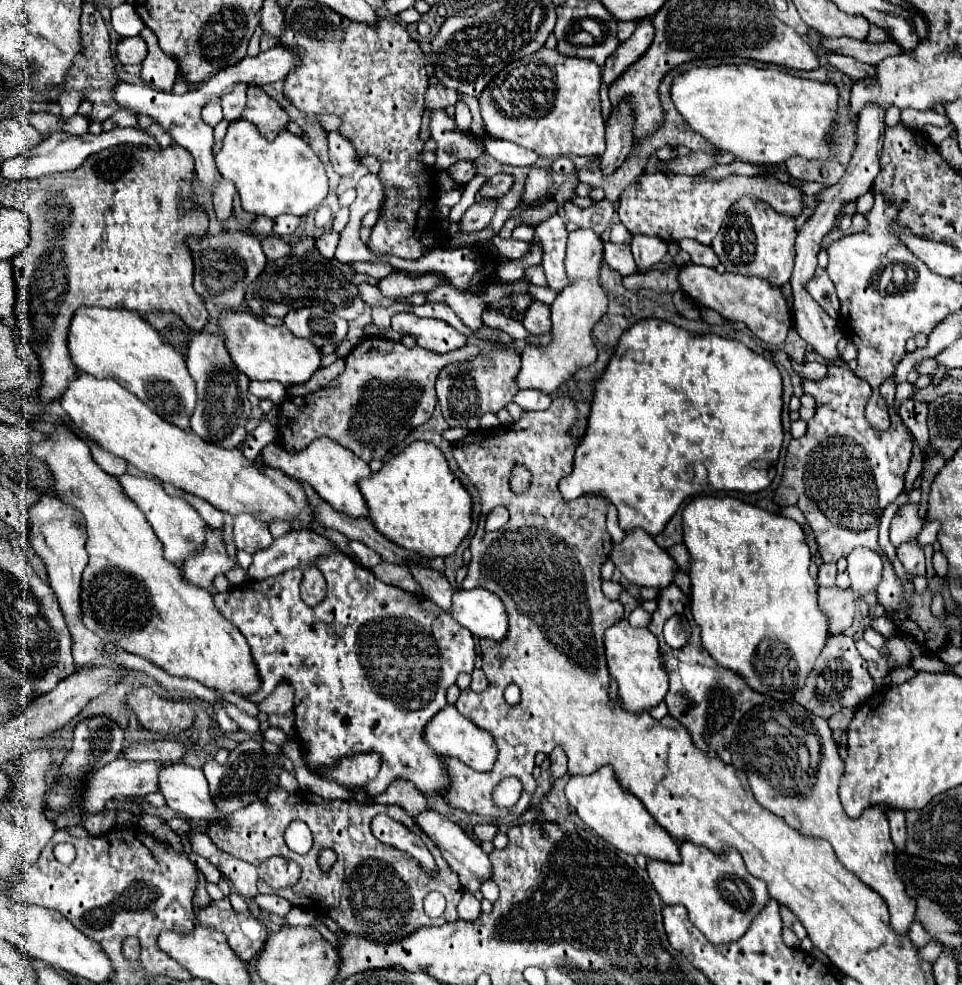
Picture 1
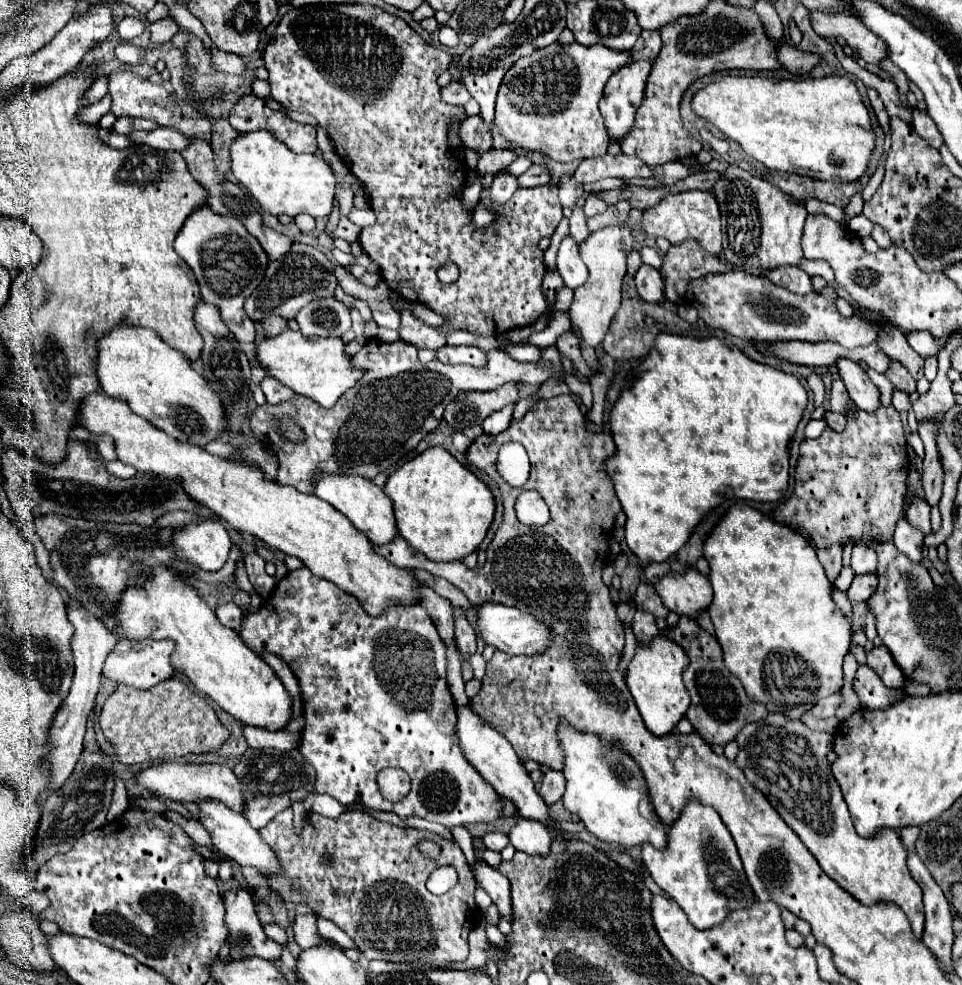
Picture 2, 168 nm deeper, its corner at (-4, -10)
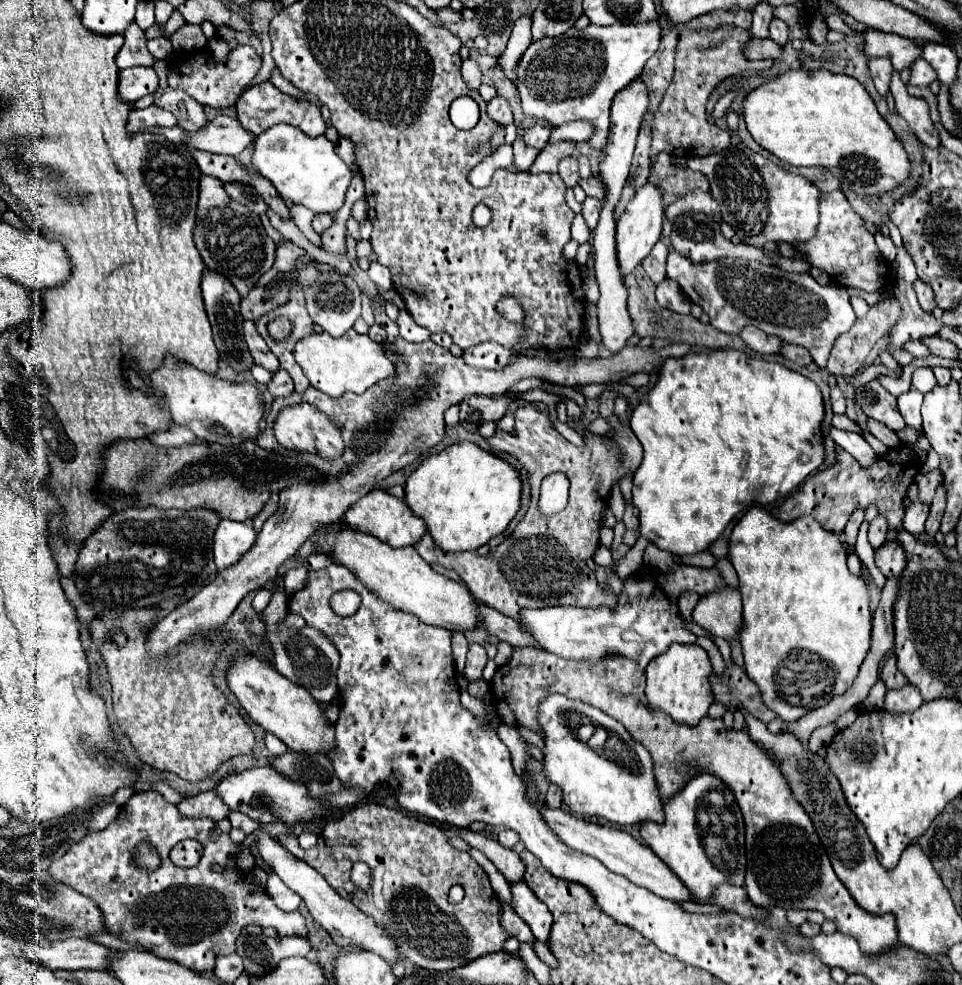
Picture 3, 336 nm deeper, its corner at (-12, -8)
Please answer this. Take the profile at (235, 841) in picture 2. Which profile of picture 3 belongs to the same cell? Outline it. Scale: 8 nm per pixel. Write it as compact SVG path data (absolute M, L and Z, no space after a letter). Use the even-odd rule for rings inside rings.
M258 831L254 835L254 847L256 847L256 853L258 853L258 861L262 861L262 867L274 871L294 893L298 893L302 897L302 901L306 903L314 921L318 925L322 925L340 947L354 945L354 947L378 953L386 961L396 961L398 959L396 945L388 939L384 929L376 927L370 917L366 917L362 911L358 911L350 901L342 899L316 869L312 869L308 863L294 857L288 849L284 849L280 845L280 841L276 841L276 837L272 837L266 831Z

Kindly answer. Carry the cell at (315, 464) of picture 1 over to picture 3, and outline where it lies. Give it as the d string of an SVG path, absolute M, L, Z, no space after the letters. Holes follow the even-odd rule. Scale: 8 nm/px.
M374 489L368 495L364 495L360 501L350 505L348 511L344 513L344 521L348 525L354 525L358 529L372 533L374 537L378 537L380 541L384 541L392 547L412 545L414 541L418 541L426 533L424 521L420 517L414 517L414 513L408 509L408 505L402 499L390 495L388 491L382 491L382 489Z

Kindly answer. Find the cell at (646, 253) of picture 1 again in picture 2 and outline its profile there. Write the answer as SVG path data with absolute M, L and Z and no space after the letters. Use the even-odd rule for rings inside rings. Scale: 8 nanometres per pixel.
M642 265L640 271L634 275L634 281L636 281L636 289L638 289L638 293L644 301L650 301L650 303L666 301L666 297L664 297L664 279L654 267Z

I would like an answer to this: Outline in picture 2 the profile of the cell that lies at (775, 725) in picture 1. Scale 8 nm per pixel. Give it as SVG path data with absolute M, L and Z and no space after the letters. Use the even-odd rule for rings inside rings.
M770 713L760 723L746 725L740 735L736 737L740 745L740 753L736 757L736 763L746 773L746 779L760 789L770 803L776 807L780 817L796 831L796 835L802 839L802 843L808 847L808 851L816 857L824 873L834 879L844 891L848 891L854 899L858 899L862 905L870 905L870 901L892 901L896 903L908 917L914 935L920 939L924 931L924 905L922 905L922 889L914 881L914 877L908 871L906 857L908 851L904 849L898 831L884 829L872 839L864 839L854 831L854 823L850 819L848 807L844 803L844 797L840 793L840 787L830 771L830 763L826 761L826 753L832 749L832 735L830 733L816 733L810 731L800 721L788 721L780 713Z

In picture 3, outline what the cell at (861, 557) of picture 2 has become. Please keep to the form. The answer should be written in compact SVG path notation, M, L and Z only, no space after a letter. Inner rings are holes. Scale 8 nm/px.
M876 517L872 523L870 523L870 529L868 529L868 541L874 549L880 547L880 543L886 541L886 535L888 535L888 525L886 525L886 519L884 517Z

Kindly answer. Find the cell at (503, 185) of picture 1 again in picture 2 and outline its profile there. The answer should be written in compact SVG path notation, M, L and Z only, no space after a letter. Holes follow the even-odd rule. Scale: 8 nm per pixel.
M534 163L526 173L518 177L520 187L536 187L536 185L550 185L552 173L544 163Z

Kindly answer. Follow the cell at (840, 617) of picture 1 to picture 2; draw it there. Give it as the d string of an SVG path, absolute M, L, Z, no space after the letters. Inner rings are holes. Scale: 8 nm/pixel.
M866 573L866 575L856 575L850 589L848 589L848 599L850 603L866 603L870 595L878 587L878 575L876 573Z

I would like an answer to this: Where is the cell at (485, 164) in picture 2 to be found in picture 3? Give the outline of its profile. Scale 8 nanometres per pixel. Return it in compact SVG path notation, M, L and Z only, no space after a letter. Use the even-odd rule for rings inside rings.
M536 123L532 127L528 127L524 131L524 143L530 145L530 147L536 147L536 149L542 149L550 137L550 125L542 125L542 123Z

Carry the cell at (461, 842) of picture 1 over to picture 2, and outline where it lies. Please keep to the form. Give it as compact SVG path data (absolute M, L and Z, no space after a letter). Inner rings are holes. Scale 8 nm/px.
M484 861L476 863L476 881L484 887L484 891L492 897L494 905L500 909L500 915L510 923L514 921L512 913L512 897L510 897L510 881L496 869L486 867Z

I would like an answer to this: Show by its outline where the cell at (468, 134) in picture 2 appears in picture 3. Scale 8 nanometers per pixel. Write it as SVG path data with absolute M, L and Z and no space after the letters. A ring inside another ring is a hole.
M494 97L488 103L488 117L492 117L492 121L496 121L498 125L510 125L512 123L512 111L510 105L506 103L504 97Z

